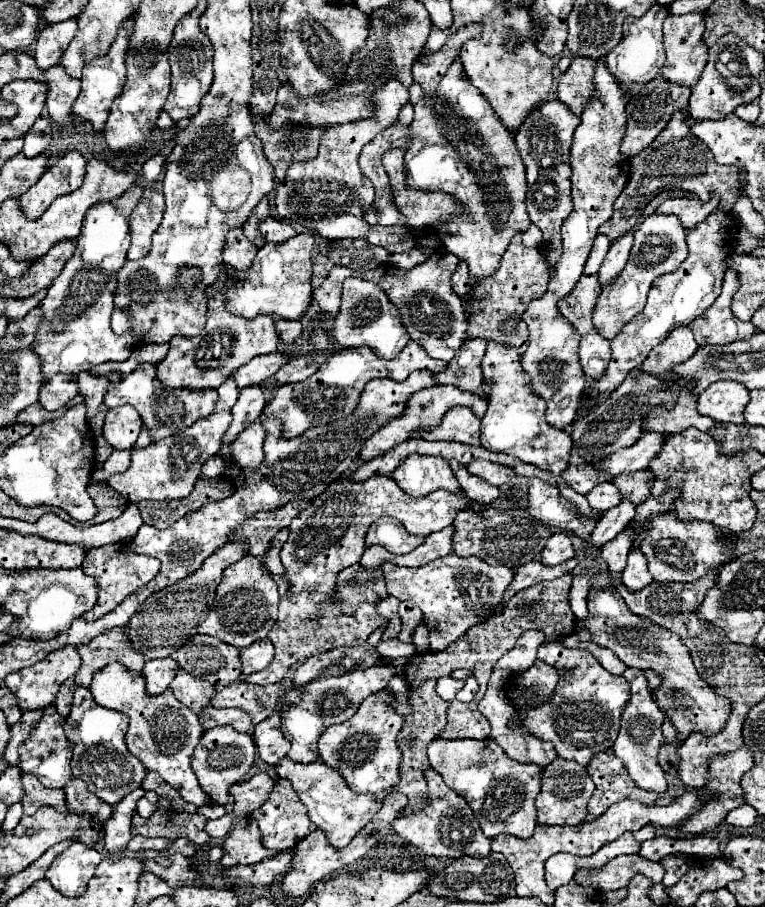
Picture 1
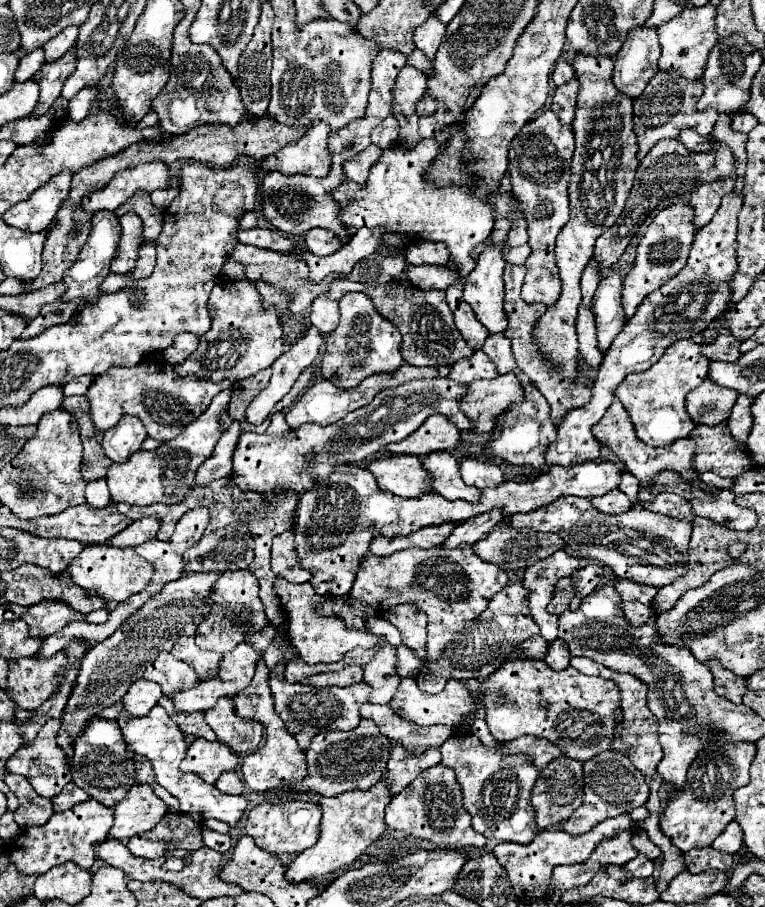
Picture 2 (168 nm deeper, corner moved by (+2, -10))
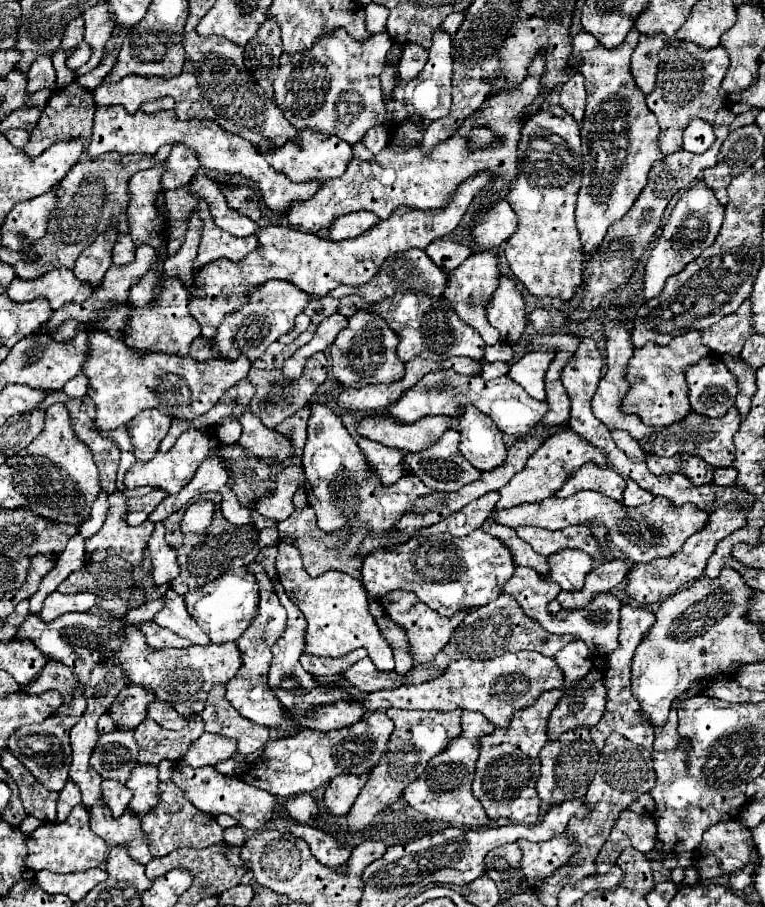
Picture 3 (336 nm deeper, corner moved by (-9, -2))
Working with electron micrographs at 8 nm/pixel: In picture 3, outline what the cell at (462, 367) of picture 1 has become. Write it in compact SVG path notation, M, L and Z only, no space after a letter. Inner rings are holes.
M493 362L493 364L483 364L483 372L481 376L491 380L491 378L499 378L499 376L505 376L509 372L509 366L501 364L501 362Z

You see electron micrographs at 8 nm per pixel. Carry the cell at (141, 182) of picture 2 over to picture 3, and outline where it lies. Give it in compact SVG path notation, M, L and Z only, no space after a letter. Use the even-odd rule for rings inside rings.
M175 144L167 160L167 170L161 178L161 184L165 190L187 186L197 170L199 170L199 160L197 160L195 150L191 150L185 144Z

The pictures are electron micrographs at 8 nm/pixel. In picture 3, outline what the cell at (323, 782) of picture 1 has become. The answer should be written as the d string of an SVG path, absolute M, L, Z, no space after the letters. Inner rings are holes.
M251 562L247 566L247 570L257 578L259 582L259 612L253 618L253 622L249 624L249 628L237 638L237 648L241 652L241 660L243 666L239 668L239 672L227 682L227 694L225 698L231 702L231 706L247 720L263 724L263 726L279 726L285 730L285 734L293 734L295 728L289 728L289 724L285 724L285 720L281 720L281 704L277 704L277 696L273 696L273 692L269 692L267 686L267 672L269 672L269 660L271 660L271 644L275 644L277 636L283 632L285 628L285 608L281 606L275 590L273 590L273 580L267 576L267 572L263 570L263 566L259 562Z

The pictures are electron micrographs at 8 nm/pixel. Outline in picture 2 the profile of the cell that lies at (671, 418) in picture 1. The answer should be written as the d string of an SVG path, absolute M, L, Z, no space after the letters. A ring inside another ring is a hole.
M688 338L674 342L652 368L626 376L616 388L616 398L628 410L636 436L650 446L668 446L680 438L690 436L690 432L696 428L696 422L686 410L686 396L690 390L698 388L702 380L706 380L706 372L706 356L700 354L698 342Z

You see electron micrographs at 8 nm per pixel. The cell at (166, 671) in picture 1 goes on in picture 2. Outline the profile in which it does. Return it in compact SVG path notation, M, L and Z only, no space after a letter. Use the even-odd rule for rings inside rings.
M138 680L138 682L134 682L130 688L128 688L128 692L126 692L126 696L122 698L122 702L124 702L124 708L132 714L132 716L144 716L146 712L150 712L156 704L158 704L158 700L162 698L162 692L160 692L160 686L158 684L154 684L154 682L150 682L150 680Z

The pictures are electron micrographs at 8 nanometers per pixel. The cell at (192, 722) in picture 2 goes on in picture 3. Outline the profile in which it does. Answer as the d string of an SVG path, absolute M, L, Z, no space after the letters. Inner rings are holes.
M159 700L149 704L147 718L157 722L161 728L167 728L167 730L181 730L187 724L187 720L189 720L189 716L179 718L179 714L173 712L171 704L165 704L165 702L159 702Z

